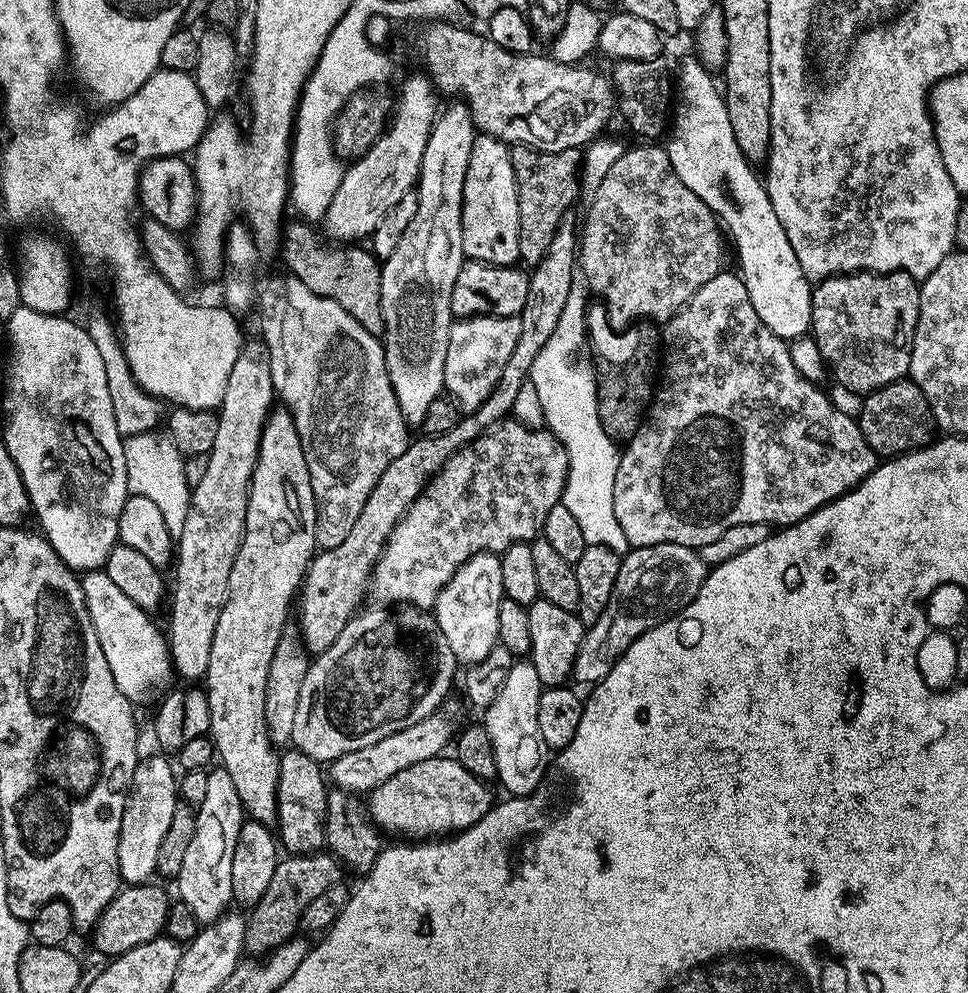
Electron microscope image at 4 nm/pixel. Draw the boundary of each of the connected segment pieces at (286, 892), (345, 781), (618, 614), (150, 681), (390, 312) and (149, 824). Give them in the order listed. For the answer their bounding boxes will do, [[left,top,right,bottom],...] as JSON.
[[244,850,342,954],[326,714,453,794],[571,544,709,685],[80,571,174,702],[380,104,478,426],[119,754,180,886]]

